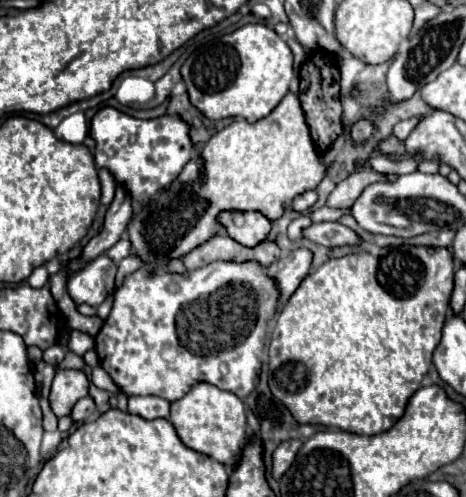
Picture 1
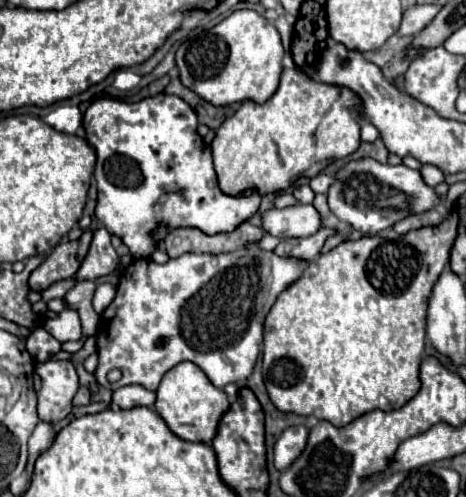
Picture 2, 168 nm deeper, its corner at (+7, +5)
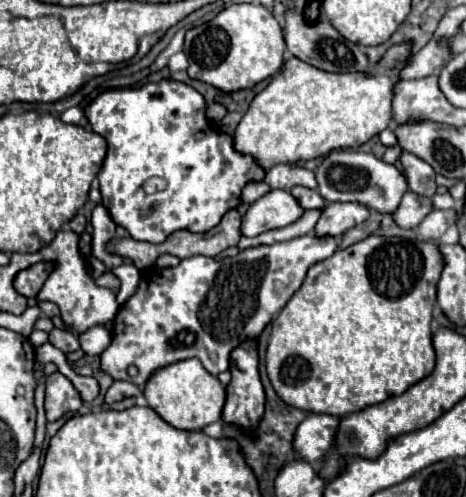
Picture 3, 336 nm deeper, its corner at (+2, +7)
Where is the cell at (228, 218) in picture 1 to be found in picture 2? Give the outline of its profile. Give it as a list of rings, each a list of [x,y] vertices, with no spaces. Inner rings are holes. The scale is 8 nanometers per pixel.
[[[157,95],[143,99],[139,103],[123,103],[117,99],[97,99],[89,105],[83,115],[83,127],[87,131],[87,141],[97,153],[95,179],[99,189],[95,215],[107,227],[109,233],[119,235],[123,243],[135,257],[149,257],[153,253],[153,237],[149,235],[159,223],[169,227],[189,225],[205,231],[207,235],[231,233],[241,223],[251,219],[261,203],[257,191],[249,191],[243,197],[229,197],[217,187],[217,177],[211,161],[209,147],[201,147],[201,137],[197,135],[197,115],[195,111],[175,95]],[[161,195],[167,195],[167,203],[159,203]]]

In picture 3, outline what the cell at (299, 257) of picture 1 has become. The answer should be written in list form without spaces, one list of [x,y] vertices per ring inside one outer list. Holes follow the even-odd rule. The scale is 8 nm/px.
[[[348,201],[348,203],[328,203],[316,223],[316,235],[342,235],[346,229],[362,223],[370,215],[370,209],[362,203]]]

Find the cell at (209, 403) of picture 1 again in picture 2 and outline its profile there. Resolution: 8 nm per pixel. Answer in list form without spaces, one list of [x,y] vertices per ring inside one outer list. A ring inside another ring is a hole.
[[[185,361],[175,365],[171,371],[165,373],[159,389],[157,389],[157,403],[155,411],[163,417],[167,427],[183,441],[193,443],[211,443],[217,435],[219,421],[229,411],[231,403],[223,389],[217,389],[207,375],[193,363]]]

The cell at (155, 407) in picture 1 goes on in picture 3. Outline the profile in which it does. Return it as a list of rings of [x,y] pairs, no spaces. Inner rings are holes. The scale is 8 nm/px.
[[[114,381],[104,395],[104,403],[112,405],[114,401],[122,401],[124,397],[140,397],[142,389],[130,381]]]

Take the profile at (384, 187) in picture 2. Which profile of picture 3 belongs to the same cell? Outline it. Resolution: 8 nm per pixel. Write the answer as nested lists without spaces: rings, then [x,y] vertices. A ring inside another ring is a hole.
[[[348,149],[330,151],[320,161],[314,175],[318,183],[318,193],[326,201],[362,201],[364,205],[370,205],[370,209],[380,213],[394,213],[398,201],[402,199],[402,193],[406,193],[408,189],[404,173],[400,173],[394,165],[376,159],[372,153],[362,151],[348,151]]]

